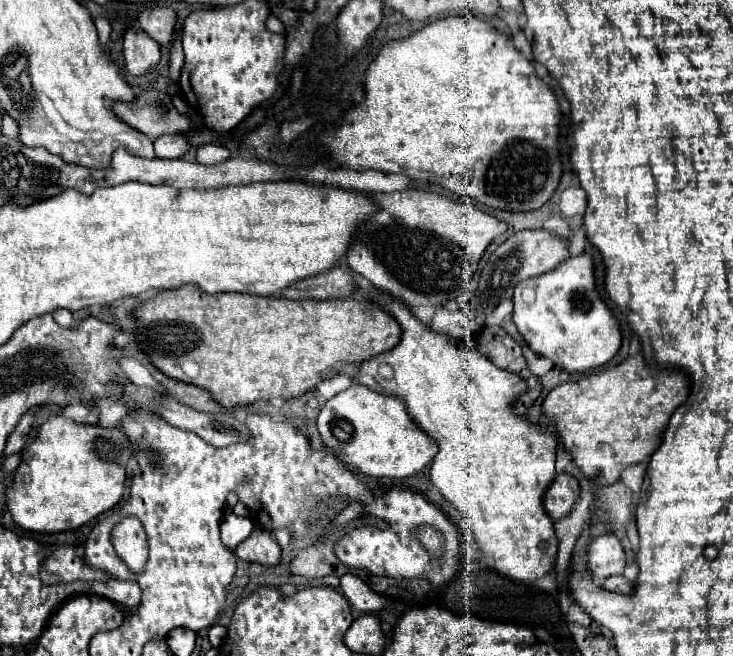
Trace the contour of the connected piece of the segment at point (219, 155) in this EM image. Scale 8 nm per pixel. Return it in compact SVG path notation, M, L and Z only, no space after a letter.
M204 144L196 150L196 160L202 164L216 164L222 160L228 160L230 152L224 146L216 146L216 144Z

